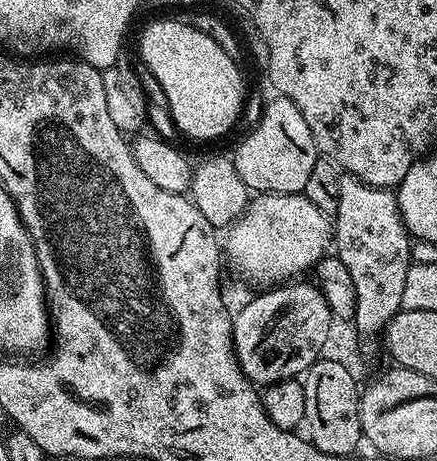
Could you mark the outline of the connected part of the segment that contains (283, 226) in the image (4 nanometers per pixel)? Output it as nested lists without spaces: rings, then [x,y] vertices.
[[[263,192],[257,195],[254,195],[249,201],[249,205],[245,208],[244,214],[239,217],[238,220],[234,220],[231,227],[228,229],[227,235],[229,237],[224,237],[223,240],[223,256],[227,261],[228,267],[229,264],[246,280],[249,284],[261,284],[257,286],[277,286],[282,282],[292,281],[294,278],[300,277],[297,276],[300,272],[305,272],[312,269],[324,256],[330,251],[331,241],[333,240],[333,230],[334,225],[331,223],[330,217],[323,210],[319,210],[319,206],[314,206],[306,196],[303,194],[298,194],[296,192]]]

